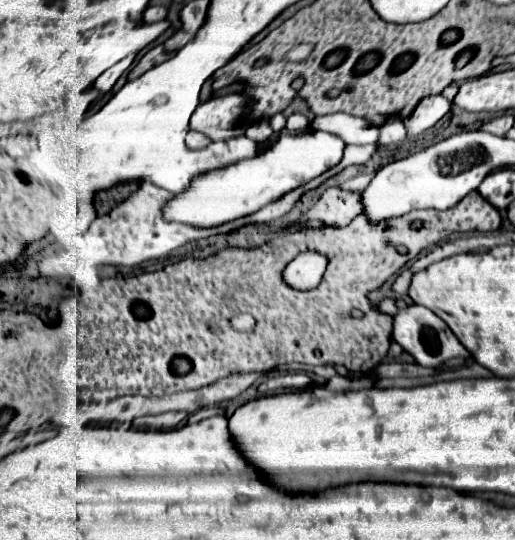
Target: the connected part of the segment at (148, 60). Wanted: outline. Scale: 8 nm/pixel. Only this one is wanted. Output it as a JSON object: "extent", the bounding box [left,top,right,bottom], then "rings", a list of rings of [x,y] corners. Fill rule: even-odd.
{"extent":[128,45,172,79],"rings":[[[162,45],[150,49],[150,51],[148,51],[140,61],[138,61],[138,65],[128,73],[128,79],[136,79],[136,77],[140,77],[140,75],[146,73],[148,69],[152,69],[152,67],[156,67],[156,65],[168,61],[170,57],[172,57],[172,53],[168,53]]]}

